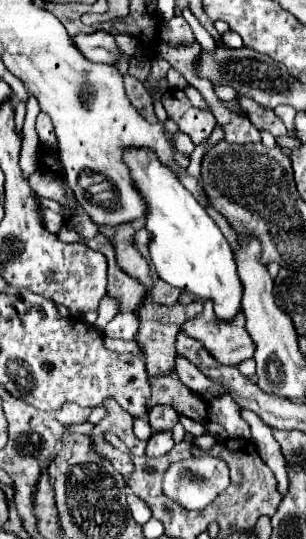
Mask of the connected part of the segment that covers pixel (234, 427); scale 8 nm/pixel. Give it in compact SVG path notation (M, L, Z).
M230 395L224 397L216 397L210 407L208 407L208 417L216 423L220 423L230 437L238 437L238 439L250 439L250 425L242 419L240 415L240 405L236 405L236 401Z

